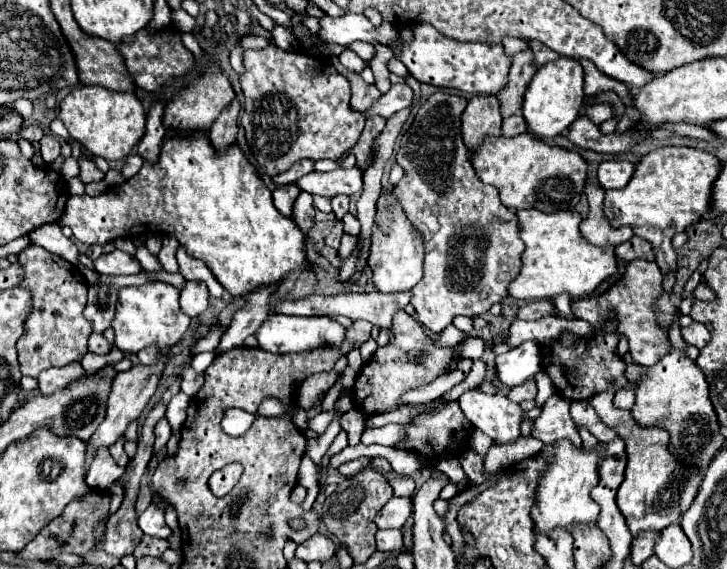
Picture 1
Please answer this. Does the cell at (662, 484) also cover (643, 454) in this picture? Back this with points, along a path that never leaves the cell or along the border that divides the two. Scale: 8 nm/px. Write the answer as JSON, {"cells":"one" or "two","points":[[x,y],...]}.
{"cells":"one","points":[[650,479]]}

